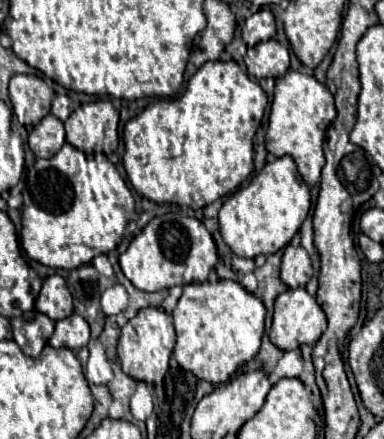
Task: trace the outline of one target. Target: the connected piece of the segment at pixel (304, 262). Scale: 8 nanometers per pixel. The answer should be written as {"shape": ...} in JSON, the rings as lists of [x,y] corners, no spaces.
{"shape":[[[288,245],[282,257],[282,269],[280,269],[282,281],[290,287],[304,287],[312,277],[312,263],[302,245]]]}

